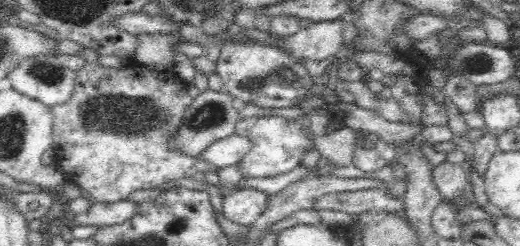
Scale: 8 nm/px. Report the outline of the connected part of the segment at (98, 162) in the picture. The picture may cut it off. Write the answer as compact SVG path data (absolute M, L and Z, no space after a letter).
M128 62L120 70L99 63L86 64L77 71L72 96L61 105L51 107L54 166L60 168L65 181L71 181L90 193L98 203L126 200L132 192L158 187L197 173L216 173L222 170L212 166L201 154L185 154L172 146L173 136L183 121L193 98L187 93L187 84L172 70L155 71L147 66Z

